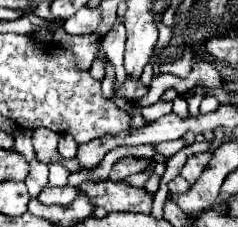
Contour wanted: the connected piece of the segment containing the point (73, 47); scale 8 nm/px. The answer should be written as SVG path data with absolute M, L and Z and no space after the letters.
M56 29L52 35L54 35L54 41L56 41L60 47L64 47L64 49L68 49L68 51L74 53L76 65L78 65L80 69L84 69L84 71L90 69L90 65L92 65L92 61L94 61L94 57L96 57L96 53L98 53L100 48L99 35L68 35L68 33L64 33L62 29Z

